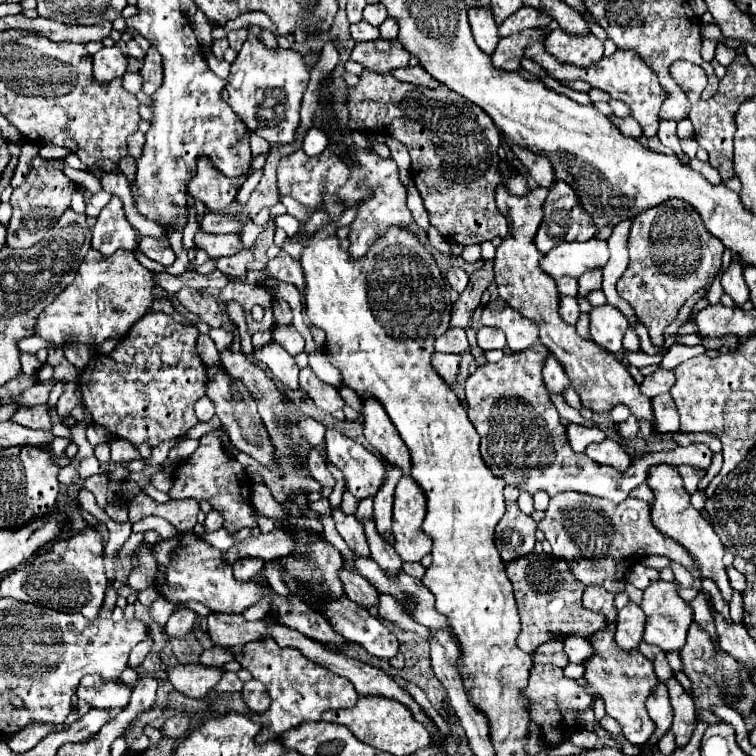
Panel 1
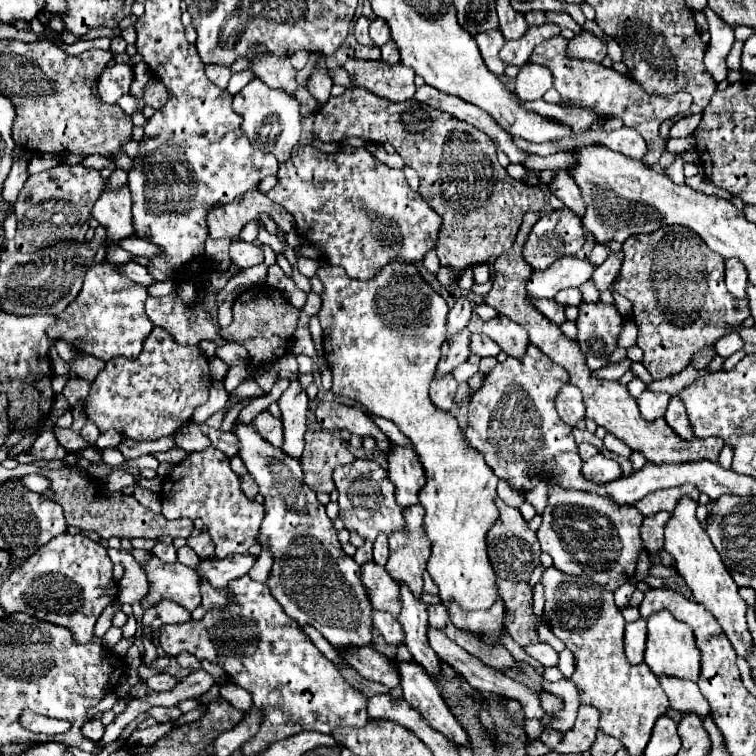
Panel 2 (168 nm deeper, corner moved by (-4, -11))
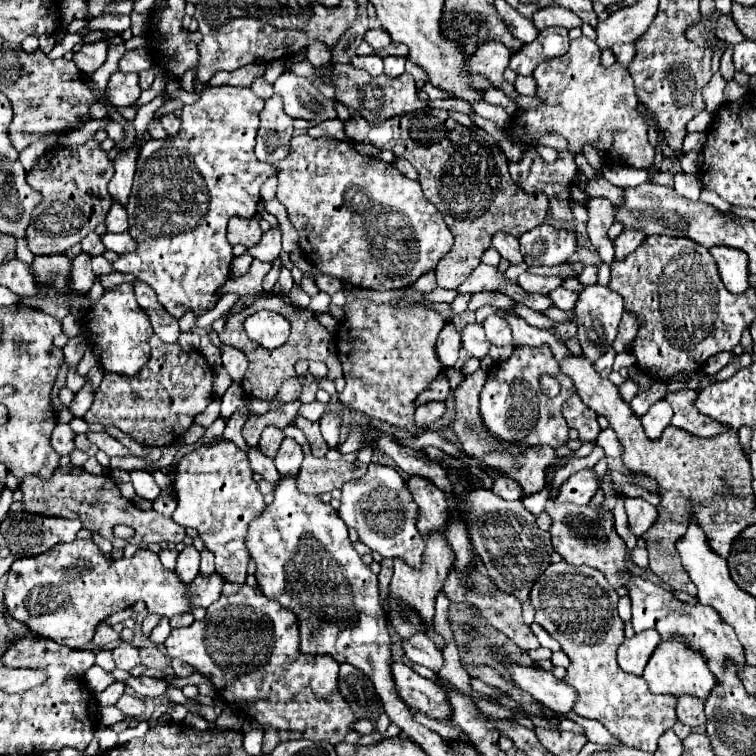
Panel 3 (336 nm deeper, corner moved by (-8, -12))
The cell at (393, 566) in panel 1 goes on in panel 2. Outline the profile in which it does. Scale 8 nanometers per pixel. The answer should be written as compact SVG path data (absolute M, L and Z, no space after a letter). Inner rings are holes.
M399 583L399 595L403 595L403 611L399 613L399 623L403 627L405 645L409 647L413 661L423 665L429 675L437 677L441 671L441 661L431 651L431 645L427 643L427 605L411 595L403 583Z

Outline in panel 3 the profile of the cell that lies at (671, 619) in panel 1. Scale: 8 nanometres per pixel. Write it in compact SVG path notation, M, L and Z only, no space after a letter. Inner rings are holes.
M681 638L675 640L663 640L659 648L653 652L651 660L645 666L643 678L647 680L651 692L655 694L671 694L675 698L687 694L695 696L699 700L707 700L711 694L711 688L715 688L715 676L709 672L703 656L695 650L691 650Z

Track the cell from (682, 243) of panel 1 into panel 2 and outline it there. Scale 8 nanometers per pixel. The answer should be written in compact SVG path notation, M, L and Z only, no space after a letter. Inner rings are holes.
M663 227L659 231L653 231L651 235L637 235L635 239L627 239L623 243L623 267L621 267L621 277L619 281L613 283L613 289L617 293L621 293L625 299L629 299L633 303L633 315L635 315L635 325L639 329L639 337L637 337L637 345L643 349L645 357L643 357L643 365L647 367L647 371L653 375L653 379L665 379L671 375L677 375L679 371L683 371L689 365L689 359L693 357L695 351L701 351L707 345L713 345L721 335L725 335L725 327L729 325L741 325L747 317L749 317L749 305L747 299L735 299L733 295L729 295L729 291L725 289L723 283L723 263L725 259L721 255L715 255L705 243L703 239L699 239L699 235L695 235L695 231L687 231L687 227Z

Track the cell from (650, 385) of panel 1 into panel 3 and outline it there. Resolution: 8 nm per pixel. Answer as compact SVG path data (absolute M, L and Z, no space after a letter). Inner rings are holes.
M659 400L657 404L653 404L647 414L641 418L641 424L643 424L643 430L645 434L651 438L651 440L657 440L663 430L669 426L669 420L671 420L671 406L665 402L665 400Z

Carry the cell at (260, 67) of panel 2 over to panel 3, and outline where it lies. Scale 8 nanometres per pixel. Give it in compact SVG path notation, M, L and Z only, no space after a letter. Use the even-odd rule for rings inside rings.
M283 72L273 86L275 92L283 98L283 108L289 116L305 118L313 122L313 126L337 118L337 100L327 100L307 78L293 72Z

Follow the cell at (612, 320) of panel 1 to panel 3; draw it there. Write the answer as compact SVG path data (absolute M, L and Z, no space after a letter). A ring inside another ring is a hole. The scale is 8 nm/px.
M593 284L593 286L583 288L583 292L579 294L579 300L575 304L575 314L577 314L577 324L579 324L579 344L585 352L585 358L595 362L599 356L603 356L611 348L615 340L617 326L623 314L623 300L611 288Z

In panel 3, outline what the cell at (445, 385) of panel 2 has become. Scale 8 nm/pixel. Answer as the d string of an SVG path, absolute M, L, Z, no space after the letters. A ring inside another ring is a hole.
M429 402L425 406L419 406L415 410L415 426L429 426L433 422L437 422L441 416L445 414L445 404L443 402Z

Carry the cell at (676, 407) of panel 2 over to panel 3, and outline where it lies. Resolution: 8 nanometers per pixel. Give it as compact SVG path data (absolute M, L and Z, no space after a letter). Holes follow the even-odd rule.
M681 388L675 392L667 392L663 396L663 400L667 400L673 408L671 426L703 438L727 432L729 428L723 428L723 424L715 424L715 420L707 420L707 416L695 410L695 396L697 396L697 390L691 390L691 388Z

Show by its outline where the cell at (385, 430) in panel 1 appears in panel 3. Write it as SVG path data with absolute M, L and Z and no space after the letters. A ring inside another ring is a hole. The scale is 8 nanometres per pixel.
M411 476L407 480L407 488L419 506L417 528L421 532L421 536L427 538L431 532L445 530L447 516L451 514L447 494L443 490L435 488L429 480L423 480L419 476Z

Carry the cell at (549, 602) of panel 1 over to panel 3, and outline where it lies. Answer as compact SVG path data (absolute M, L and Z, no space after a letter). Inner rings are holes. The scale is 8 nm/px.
M451 568L449 576L445 580L445 586L443 586L447 598L451 602L469 602L469 604L475 604L483 612L483 618L491 626L495 626L499 632L507 634L521 650L535 650L535 648L539 648L539 640L535 638L535 634L531 632L531 628L521 620L521 602L515 596L501 592L493 584L493 580L489 576L483 576L477 570L469 570L467 576L469 576L469 586L465 586L463 580L461 580L461 576L455 572L455 568Z

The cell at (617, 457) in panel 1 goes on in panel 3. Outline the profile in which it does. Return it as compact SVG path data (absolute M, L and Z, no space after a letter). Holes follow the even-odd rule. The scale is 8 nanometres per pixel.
M581 470L563 482L563 488L559 488L557 492L557 500L585 506L591 502L595 492L597 492L597 474L593 470Z

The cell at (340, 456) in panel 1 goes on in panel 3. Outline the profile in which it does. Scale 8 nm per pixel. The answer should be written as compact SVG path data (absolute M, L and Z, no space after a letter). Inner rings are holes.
M369 464L369 470L363 478L347 482L343 488L339 518L347 528L355 528L363 544L373 552L379 552L383 558L401 558L411 568L421 568L425 542L417 530L415 518L419 516L417 504L407 490L405 478L391 466Z

